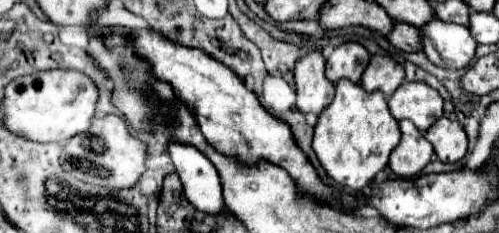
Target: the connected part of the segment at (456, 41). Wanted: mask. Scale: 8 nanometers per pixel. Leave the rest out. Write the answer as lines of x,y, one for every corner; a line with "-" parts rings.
431,20
419,28
419,42
421,42
421,50
425,52
425,56
441,68
469,66
475,56
475,48
477,48
477,42
473,42
473,38
465,26
453,26
453,24
437,22
437,20

